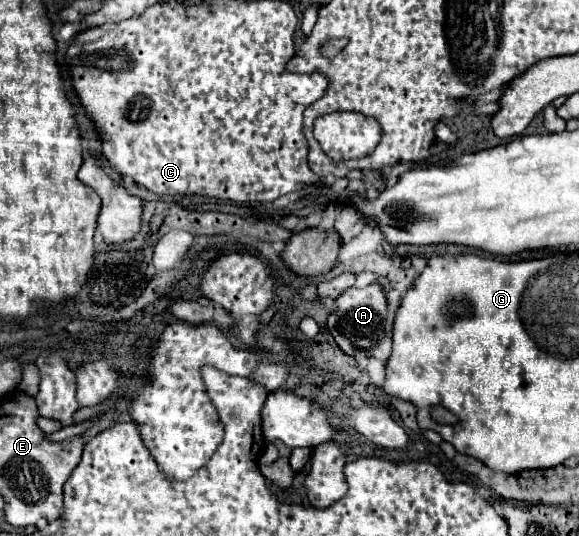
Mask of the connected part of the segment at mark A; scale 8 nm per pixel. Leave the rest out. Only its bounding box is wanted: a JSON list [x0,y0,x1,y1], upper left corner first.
[328,284,386,362]

